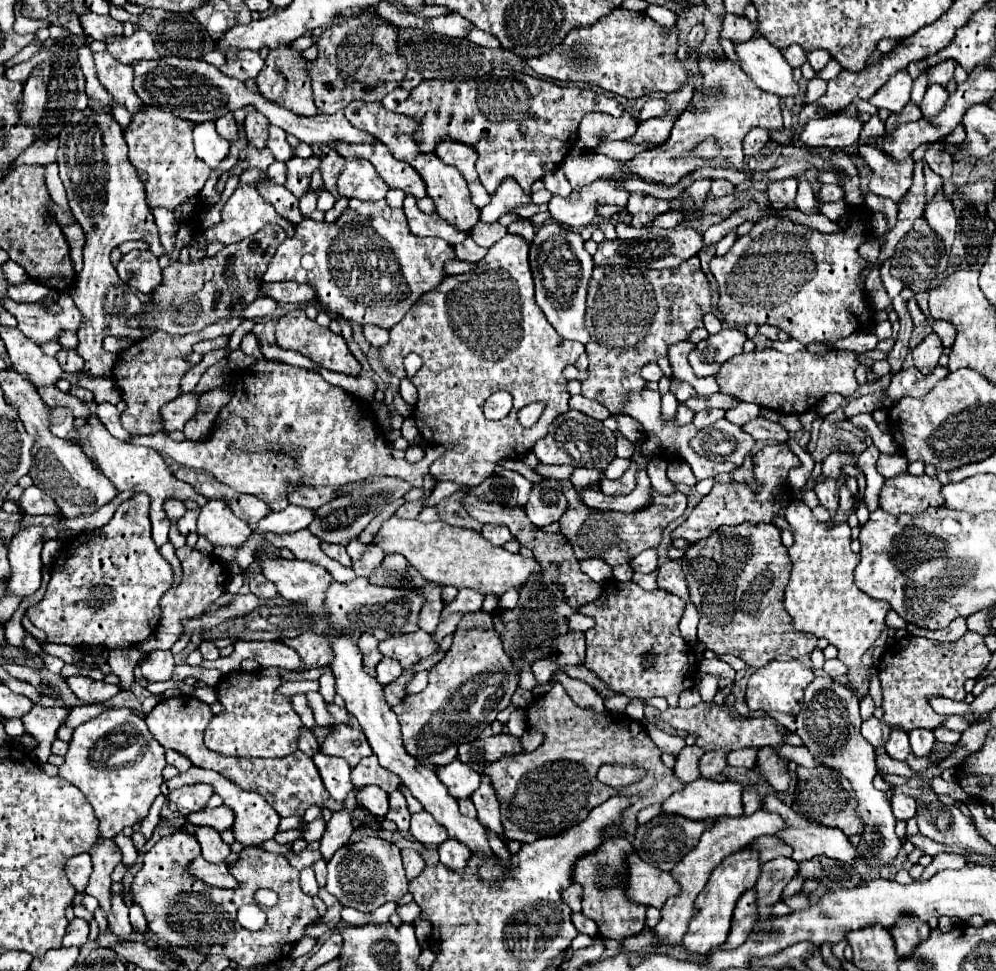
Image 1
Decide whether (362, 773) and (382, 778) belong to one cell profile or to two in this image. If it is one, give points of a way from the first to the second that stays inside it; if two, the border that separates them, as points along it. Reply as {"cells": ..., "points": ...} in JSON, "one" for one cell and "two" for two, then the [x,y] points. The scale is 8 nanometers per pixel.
{"cells":"one","points":[[373,775]]}

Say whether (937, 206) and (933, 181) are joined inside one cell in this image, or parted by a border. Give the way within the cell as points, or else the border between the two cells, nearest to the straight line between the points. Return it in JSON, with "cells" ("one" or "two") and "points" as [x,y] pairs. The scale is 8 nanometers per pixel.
{"cells":"two","points":[[927,200],[930,200],[936,194],[936,191],[942,188]]}

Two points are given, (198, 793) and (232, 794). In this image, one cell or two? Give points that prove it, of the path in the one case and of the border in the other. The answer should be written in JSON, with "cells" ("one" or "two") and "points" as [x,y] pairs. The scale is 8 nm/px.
{"cells":"two","points":[[167,796],[184,785],[194,783],[211,785],[215,793]]}

